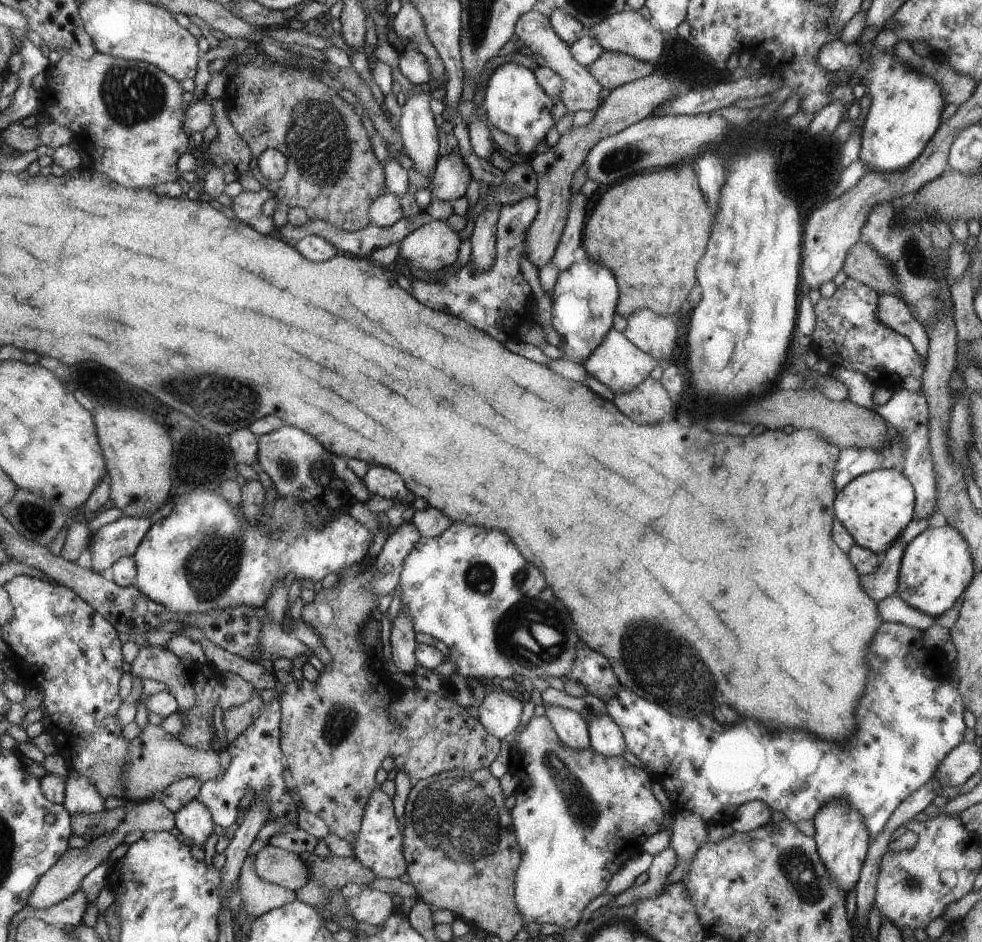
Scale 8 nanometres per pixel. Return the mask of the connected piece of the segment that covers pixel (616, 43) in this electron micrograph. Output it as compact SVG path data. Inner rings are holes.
M626 9L611 14L587 31L599 40L605 51L624 53L653 65L656 65L656 60L660 58L660 54L664 50L662 34L652 26L651 20L646 20L644 16L640 16L640 11L634 9Z

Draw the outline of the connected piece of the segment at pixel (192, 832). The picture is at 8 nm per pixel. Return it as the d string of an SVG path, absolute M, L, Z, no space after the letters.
M192 799L175 812L175 827L186 836L192 848L201 852L204 842L213 833L213 815L206 805L198 799Z

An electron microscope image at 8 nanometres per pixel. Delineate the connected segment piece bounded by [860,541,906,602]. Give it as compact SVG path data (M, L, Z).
M900 541L894 542L881 556L881 563L876 571L869 575L860 575L862 590L876 602L897 594L900 563L905 546Z

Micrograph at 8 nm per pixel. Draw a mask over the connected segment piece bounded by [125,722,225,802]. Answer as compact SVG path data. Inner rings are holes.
M152 725L141 730L140 734L131 740L128 752L129 766L125 770L125 782L128 783L130 801L146 801L150 797L157 798L167 786L173 782L196 777L202 782L209 778L221 777L225 770L220 768L219 752L213 750L195 749L184 744L178 737L164 732L162 727Z

